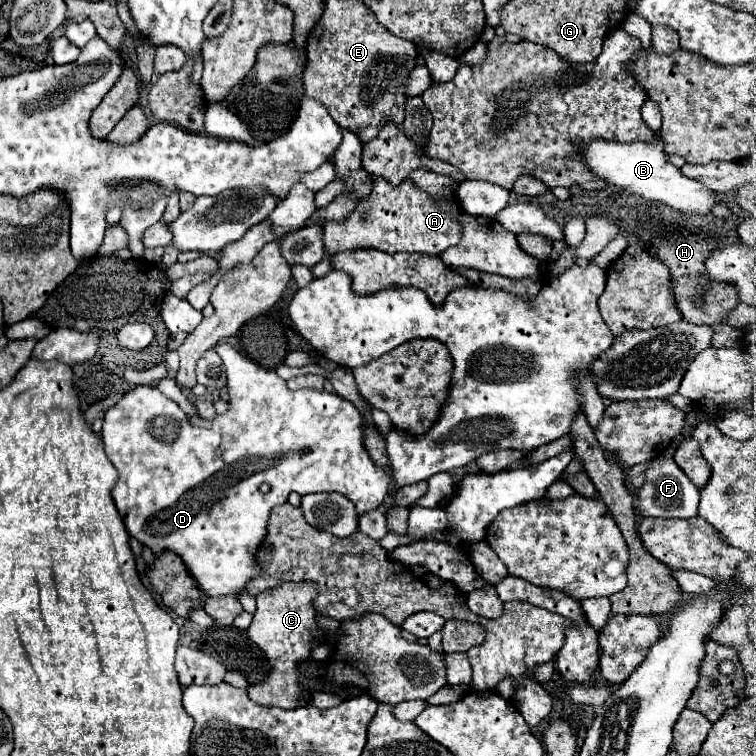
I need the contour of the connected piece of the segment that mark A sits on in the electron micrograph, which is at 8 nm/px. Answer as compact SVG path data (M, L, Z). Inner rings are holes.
M371 175L373 191L367 199L357 203L355 211L343 223L327 223L323 233L323 243L329 253L337 253L343 249L359 249L359 247L375 247L385 253L427 253L441 255L447 247L457 245L461 239L461 225L457 217L463 213L457 197L433 201L425 191L405 181L401 187L393 187L385 183L381 177Z

